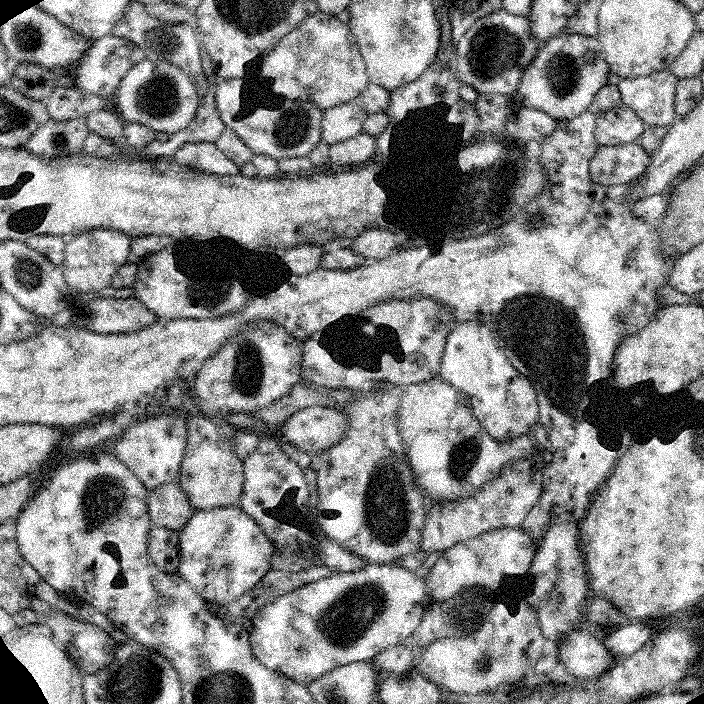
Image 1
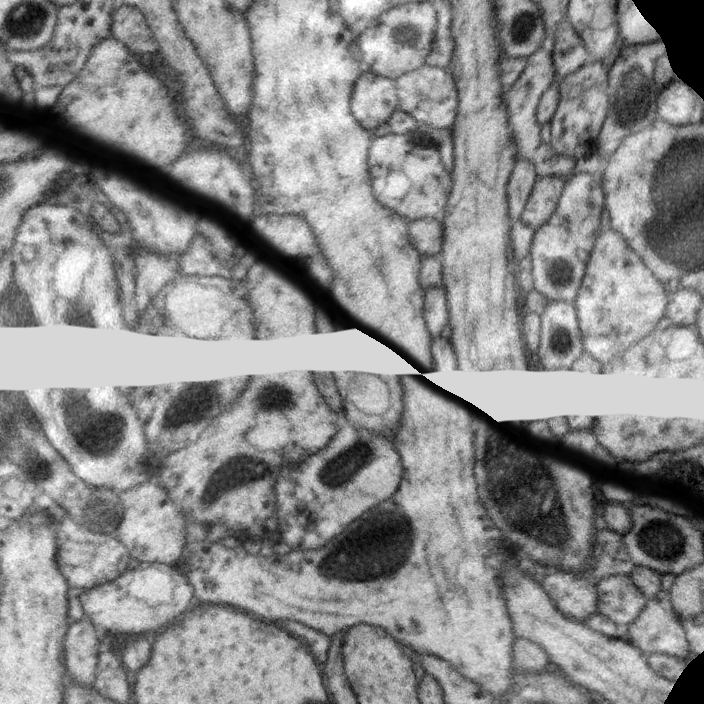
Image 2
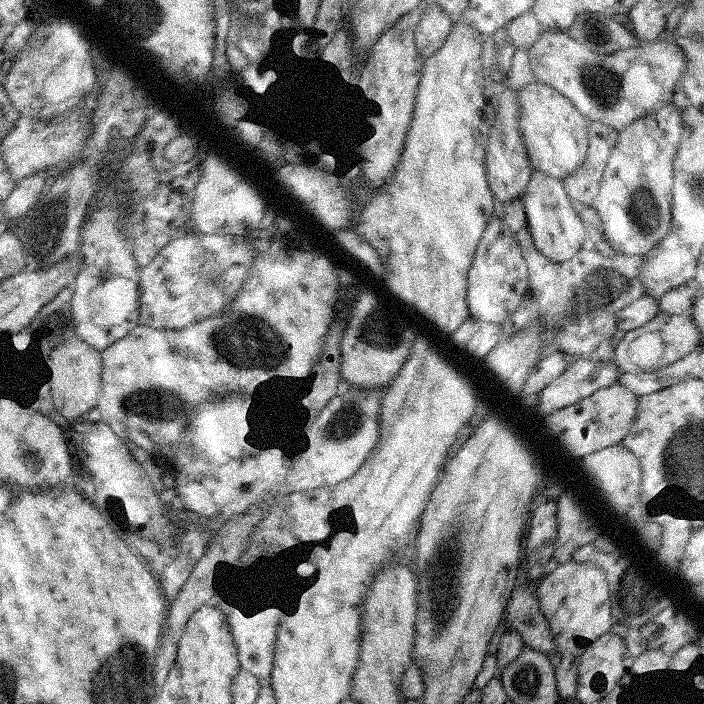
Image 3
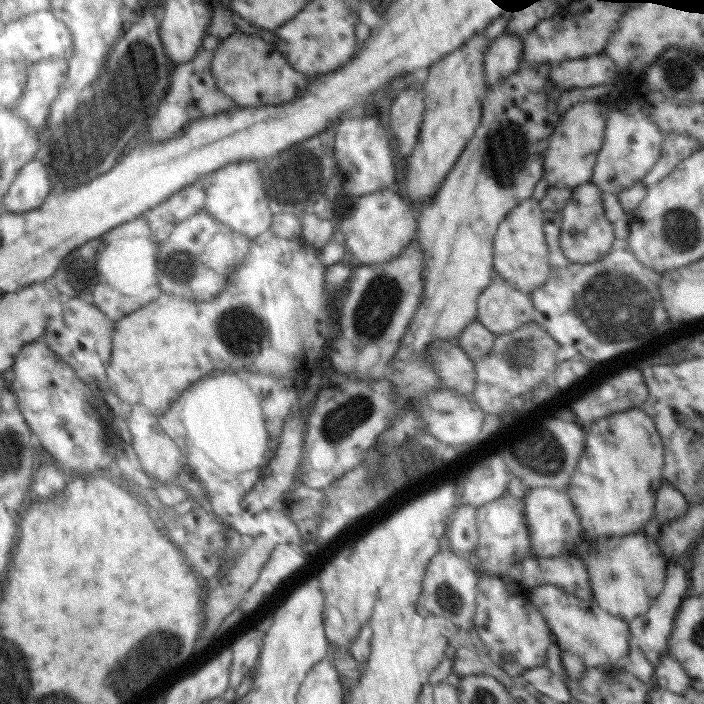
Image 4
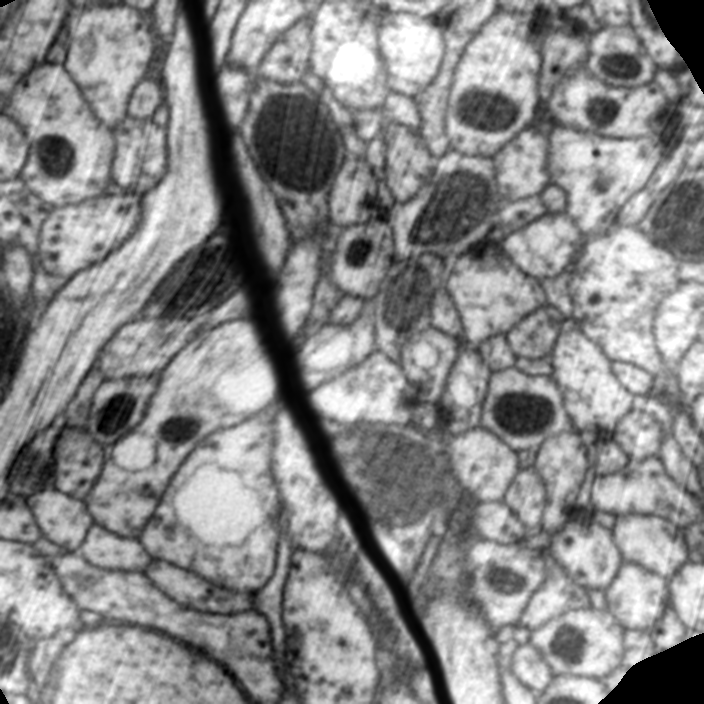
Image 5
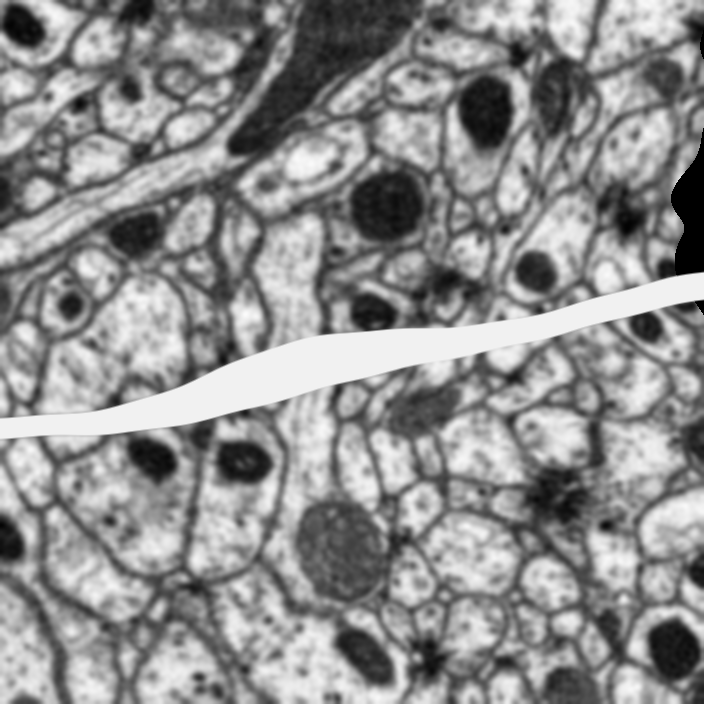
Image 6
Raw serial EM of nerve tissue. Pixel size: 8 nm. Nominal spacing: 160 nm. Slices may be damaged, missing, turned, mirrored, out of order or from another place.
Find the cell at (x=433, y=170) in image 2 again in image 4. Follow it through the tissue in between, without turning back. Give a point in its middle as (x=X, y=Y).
(x=521, y=253)

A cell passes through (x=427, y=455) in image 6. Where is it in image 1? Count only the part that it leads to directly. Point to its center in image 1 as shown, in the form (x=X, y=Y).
(x=206, y=156)

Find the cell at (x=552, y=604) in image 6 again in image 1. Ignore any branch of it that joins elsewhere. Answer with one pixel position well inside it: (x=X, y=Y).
(x=343, y=76)

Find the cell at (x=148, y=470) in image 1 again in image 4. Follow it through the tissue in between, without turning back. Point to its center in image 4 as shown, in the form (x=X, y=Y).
(x=365, y=159)

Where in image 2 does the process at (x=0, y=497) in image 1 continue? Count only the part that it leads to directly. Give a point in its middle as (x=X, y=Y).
(x=129, y=27)

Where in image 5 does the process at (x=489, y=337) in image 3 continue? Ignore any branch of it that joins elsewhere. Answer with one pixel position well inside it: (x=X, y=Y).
(x=364, y=255)

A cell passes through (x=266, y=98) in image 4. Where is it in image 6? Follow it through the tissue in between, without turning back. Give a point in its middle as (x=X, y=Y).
(x=95, y=159)

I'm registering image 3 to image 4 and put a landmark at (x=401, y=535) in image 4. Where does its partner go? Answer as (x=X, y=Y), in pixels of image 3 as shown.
(x=470, y=566)

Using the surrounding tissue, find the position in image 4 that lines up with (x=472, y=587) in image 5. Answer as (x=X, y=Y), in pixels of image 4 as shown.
(x=406, y=566)

